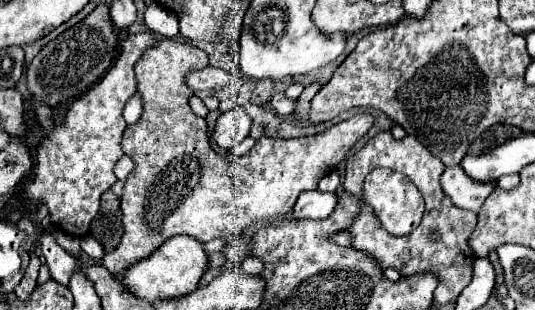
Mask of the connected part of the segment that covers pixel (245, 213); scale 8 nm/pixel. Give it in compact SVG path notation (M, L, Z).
M162 39L156 47L148 49L142 59L136 63L136 81L138 81L138 95L142 97L142 117L138 123L126 127L122 135L122 149L134 161L134 171L124 181L124 195L122 203L122 225L124 235L120 245L112 253L104 253L100 261L88 257L88 265L102 265L112 275L124 273L126 267L132 263L148 257L152 251L160 247L166 239L174 235L190 235L198 241L210 239L224 239L236 243L244 231L256 223L268 225L284 215L292 213L292 207L298 195L306 189L318 189L318 183L324 175L334 171L356 145L374 125L374 117L370 113L358 113L338 125L326 129L324 133L312 137L298 137L298 139L272 139L262 137L256 141L252 151L246 155L218 155L208 141L208 127L202 117L196 117L190 111L188 99L194 95L192 89L186 85L184 77L190 71L202 69L208 65L208 55L194 47L192 43L180 43L174 39Z

